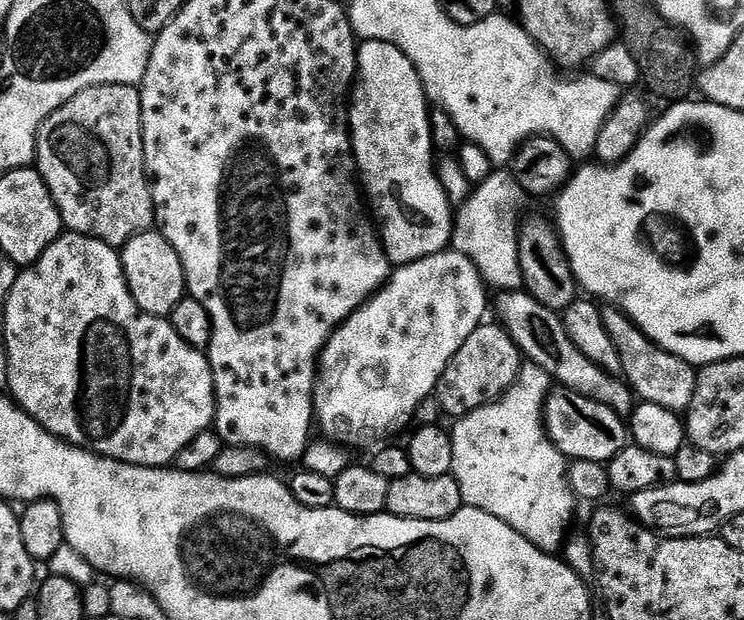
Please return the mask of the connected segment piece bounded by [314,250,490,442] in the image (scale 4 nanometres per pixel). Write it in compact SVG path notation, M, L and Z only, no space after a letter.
M445 250L430 258L422 258L413 264L397 267L391 273L388 283L368 303L363 304L349 320L344 321L336 329L336 333L328 340L328 345L324 348L323 354L320 355L314 389L314 416L318 421L318 428L324 431L321 433L335 441L344 442L347 436L368 436L371 432L384 432L387 428L394 427L403 416L411 417L415 413L416 407L425 398L435 393L436 383L442 378L450 358L454 358L454 354L458 354L462 342L466 342L466 338L470 338L470 334L474 334L474 330L485 323L484 311L488 308L488 295L490 295L489 289L480 277L480 271L474 266L472 259L455 250Z

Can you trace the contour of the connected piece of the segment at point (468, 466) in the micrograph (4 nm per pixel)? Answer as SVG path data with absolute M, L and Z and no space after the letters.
M531 362L525 363L515 382L497 400L483 404L469 416L459 417L453 423L456 425L450 428L454 446L454 462L450 474L458 482L464 504L506 522L516 533L522 534L548 555L555 555L563 549L568 538L565 531L574 516L577 503L568 481L569 461L556 449L556 443L548 436L544 422L544 405L553 388L554 381L546 370Z

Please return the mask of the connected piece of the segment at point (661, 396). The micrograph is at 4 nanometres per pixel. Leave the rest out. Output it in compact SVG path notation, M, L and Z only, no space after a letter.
M608 306L603 309L606 334L618 350L622 362L622 376L643 403L666 406L666 410L677 414L687 413L696 389L697 369L682 358L659 348L619 307Z

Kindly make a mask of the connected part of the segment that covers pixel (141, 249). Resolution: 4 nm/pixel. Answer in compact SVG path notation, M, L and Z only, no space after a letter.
M158 230L140 232L132 236L119 249L124 277L132 292L134 302L146 314L171 317L174 306L186 295L184 267L170 242Z

